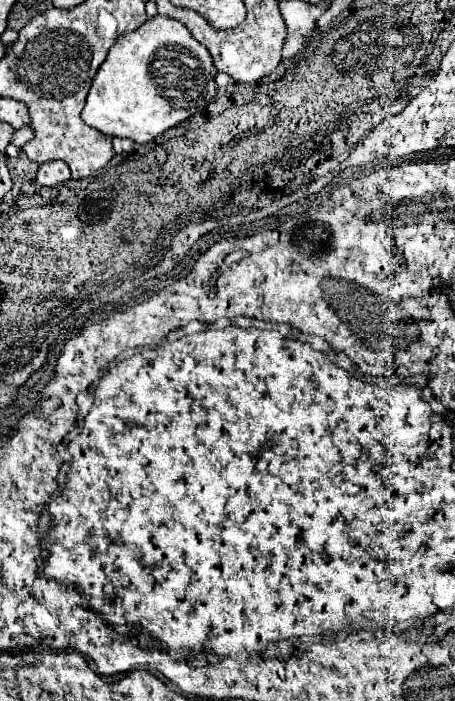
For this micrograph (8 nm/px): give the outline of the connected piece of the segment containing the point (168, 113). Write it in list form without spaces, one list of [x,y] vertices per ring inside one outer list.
[[[157,14],[149,18],[141,28],[129,32],[127,36],[121,36],[121,40],[117,40],[117,44],[109,50],[107,60],[101,64],[93,80],[81,118],[87,126],[105,132],[107,136],[129,138],[137,144],[147,144],[169,128],[207,108],[207,104],[215,98],[215,74],[217,70],[213,66],[209,50],[199,44],[181,22]]]

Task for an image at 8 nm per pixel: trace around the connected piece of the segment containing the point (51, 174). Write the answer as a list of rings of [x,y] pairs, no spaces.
[[[49,162],[49,164],[41,164],[37,170],[37,182],[41,186],[59,186],[63,182],[67,182],[71,178],[69,166],[65,166],[63,162]]]

